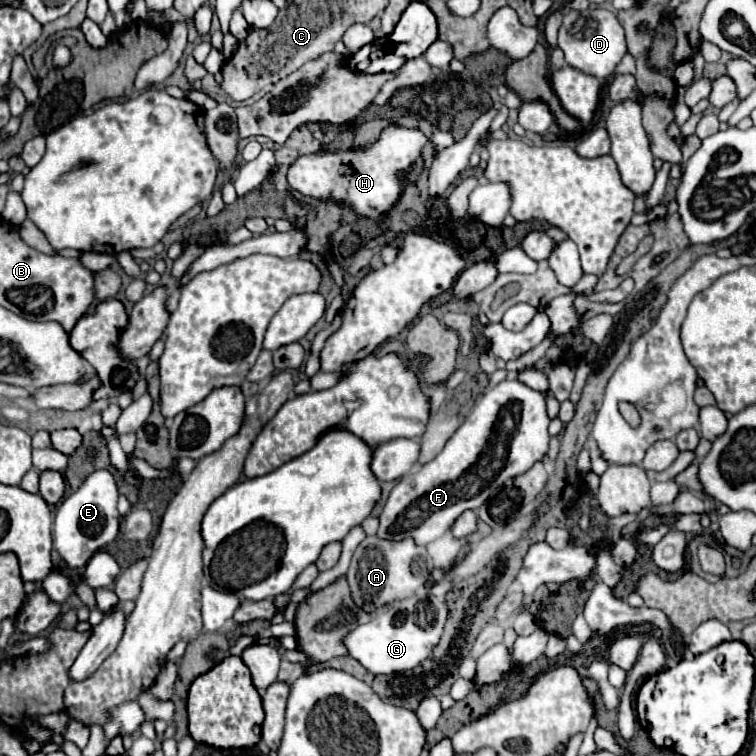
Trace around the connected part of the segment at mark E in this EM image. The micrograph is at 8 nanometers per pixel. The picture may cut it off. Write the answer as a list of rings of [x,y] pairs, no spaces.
[[[94,471],[86,481],[80,485],[78,491],[68,495],[54,515],[52,535],[54,535],[54,549],[60,553],[60,557],[66,561],[68,567],[78,569],[84,567],[90,557],[102,549],[104,545],[112,543],[118,535],[120,517],[118,517],[118,487],[110,471]]]

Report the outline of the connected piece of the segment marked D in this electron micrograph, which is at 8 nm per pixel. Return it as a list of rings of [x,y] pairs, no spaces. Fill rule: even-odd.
[[[586,9],[586,11],[570,11],[562,19],[562,27],[558,31],[558,47],[564,51],[566,63],[594,75],[598,79],[606,79],[614,73],[616,65],[620,59],[626,55],[626,39],[624,39],[624,29],[618,23],[616,15],[602,9]]]

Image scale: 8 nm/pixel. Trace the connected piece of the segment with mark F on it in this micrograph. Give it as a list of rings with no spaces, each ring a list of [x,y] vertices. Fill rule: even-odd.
[[[504,379],[496,387],[488,389],[480,401],[474,405],[472,413],[464,419],[460,429],[450,437],[446,447],[428,463],[412,471],[410,475],[402,477],[396,487],[392,489],[384,511],[380,513],[380,525],[376,531],[378,539],[388,541],[402,541],[406,537],[412,537],[416,545],[428,545],[430,541],[442,537],[448,533],[454,525],[454,519],[458,519],[466,509],[478,509],[492,491],[502,487],[506,479],[518,477],[526,473],[536,461],[542,461],[542,457],[548,451],[548,425],[550,417],[546,415],[546,397],[544,393],[530,389],[518,379]]]

